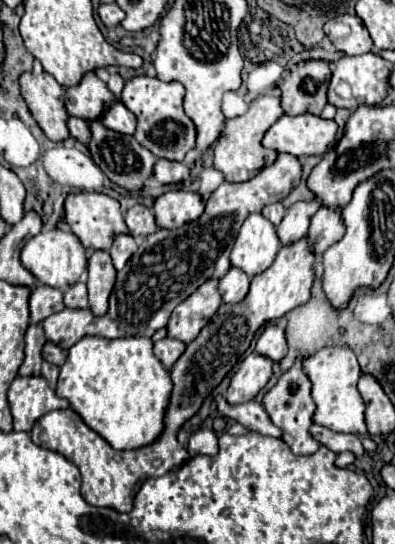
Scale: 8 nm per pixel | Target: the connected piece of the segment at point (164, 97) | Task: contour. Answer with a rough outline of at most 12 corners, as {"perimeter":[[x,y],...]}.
{"perimeter":[[133,77],[121,101],[133,137],[155,157],[183,161],[197,131],[185,87]]}

